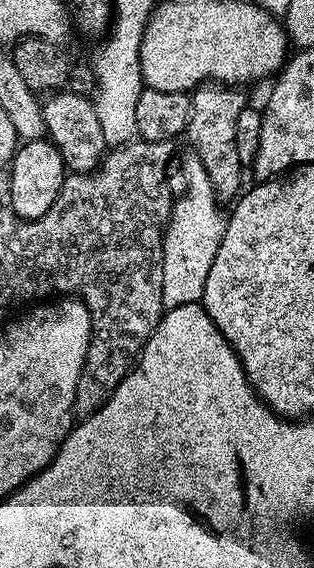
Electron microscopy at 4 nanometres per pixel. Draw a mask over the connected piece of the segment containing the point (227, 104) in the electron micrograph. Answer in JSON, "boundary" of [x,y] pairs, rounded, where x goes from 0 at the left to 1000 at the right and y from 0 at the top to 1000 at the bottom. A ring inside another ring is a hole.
{"boundary":[[[637,151],[605,164],[608,199],[589,234],[589,246],[608,252],[608,261],[624,268],[627,285],[643,292],[662,317],[685,336],[685,350],[697,356],[745,354],[764,343],[761,315],[771,313],[777,298],[755,278],[755,250],[742,250],[742,241],[755,238],[755,206],[768,202],[768,194],[790,188],[793,176],[771,169],[764,157],[748,151]]]}

